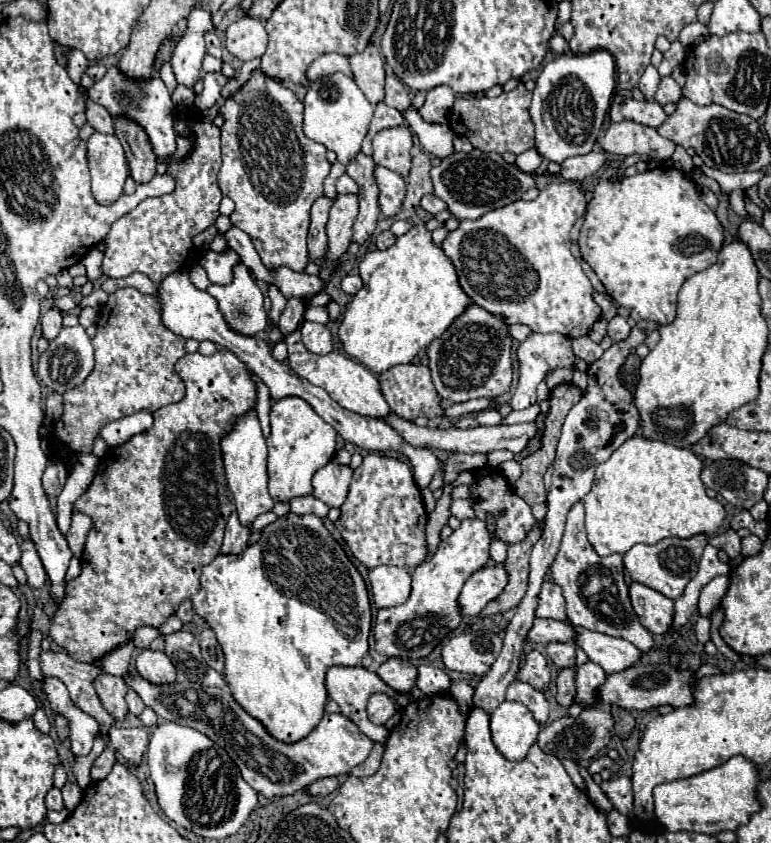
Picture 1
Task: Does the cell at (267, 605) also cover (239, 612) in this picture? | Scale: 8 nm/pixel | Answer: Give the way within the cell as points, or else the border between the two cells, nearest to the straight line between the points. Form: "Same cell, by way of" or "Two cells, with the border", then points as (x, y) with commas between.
Same cell, by way of (253, 608)

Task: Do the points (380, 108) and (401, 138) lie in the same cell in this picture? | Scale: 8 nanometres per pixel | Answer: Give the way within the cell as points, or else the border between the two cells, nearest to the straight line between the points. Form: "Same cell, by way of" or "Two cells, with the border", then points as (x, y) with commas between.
Two cells, with the border (372, 157), (373, 146), (371, 143), (373, 137), (379, 131), (406, 124)

